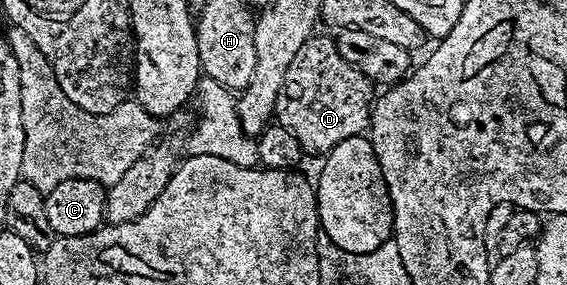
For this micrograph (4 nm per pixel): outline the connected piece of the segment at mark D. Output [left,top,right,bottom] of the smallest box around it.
[277,34,376,154]

